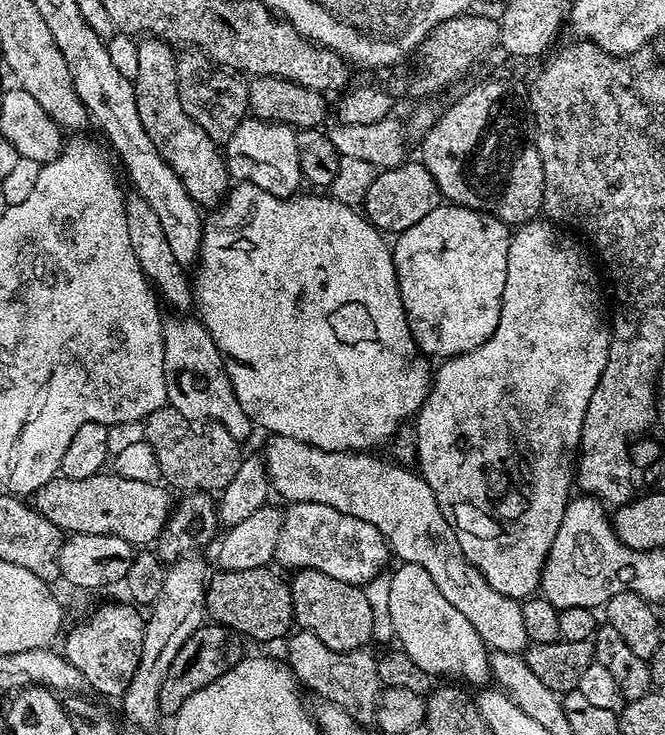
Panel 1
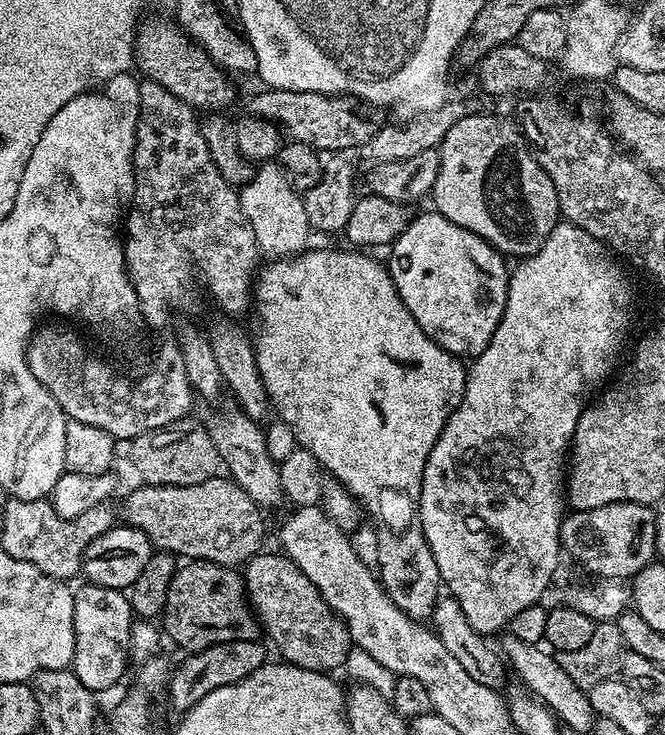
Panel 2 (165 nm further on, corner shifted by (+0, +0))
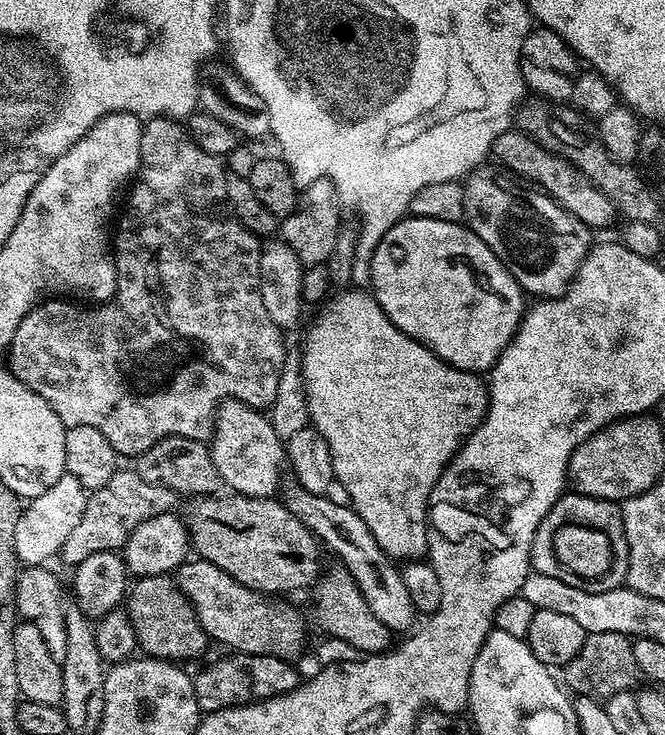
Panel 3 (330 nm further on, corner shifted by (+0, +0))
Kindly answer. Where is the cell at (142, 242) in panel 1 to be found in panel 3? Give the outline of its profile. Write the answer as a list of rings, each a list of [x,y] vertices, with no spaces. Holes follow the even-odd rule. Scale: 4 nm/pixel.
[[[223,400],[216,409],[210,451],[224,488],[235,495],[266,500],[281,491],[280,475],[286,472],[286,444],[274,432],[263,411],[250,408],[241,400]]]

